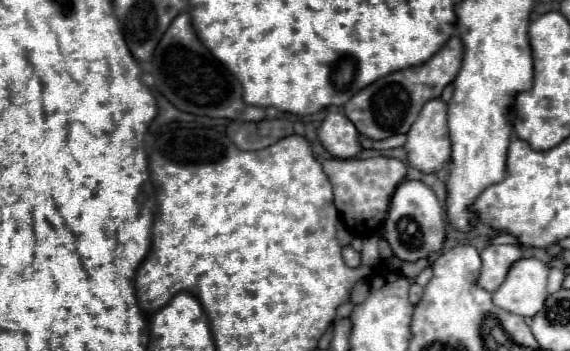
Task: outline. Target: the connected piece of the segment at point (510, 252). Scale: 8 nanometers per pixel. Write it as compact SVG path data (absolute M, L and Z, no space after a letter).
M505 244L505 246L487 246L481 252L481 272L477 278L477 284L487 290L495 292L497 286L503 282L509 266L523 256L521 248L515 244Z

